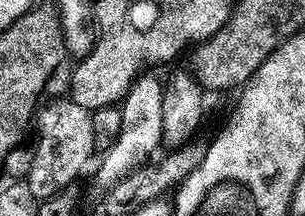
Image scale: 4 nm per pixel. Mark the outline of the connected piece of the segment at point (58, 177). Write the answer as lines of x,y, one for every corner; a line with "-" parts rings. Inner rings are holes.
68,97
44,105
45,103
39,108
40,115
38,113
36,117
39,137
26,175
29,190
39,199
54,197
67,190
96,149
92,135
91,110
80,107

